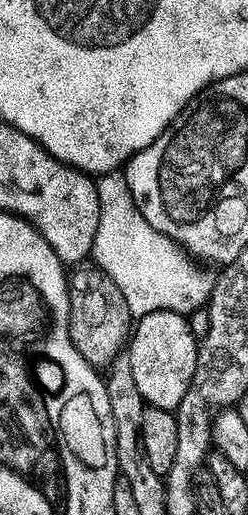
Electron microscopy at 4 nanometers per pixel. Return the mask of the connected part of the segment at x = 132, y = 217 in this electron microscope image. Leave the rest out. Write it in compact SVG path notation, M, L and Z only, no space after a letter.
M103 175L98 195L100 228L96 228L92 262L114 281L116 288L120 288L131 319L137 320L161 310L189 316L195 310L203 309L214 291L215 275L201 270L182 246L156 232L156 228L140 216L132 192L121 175Z

